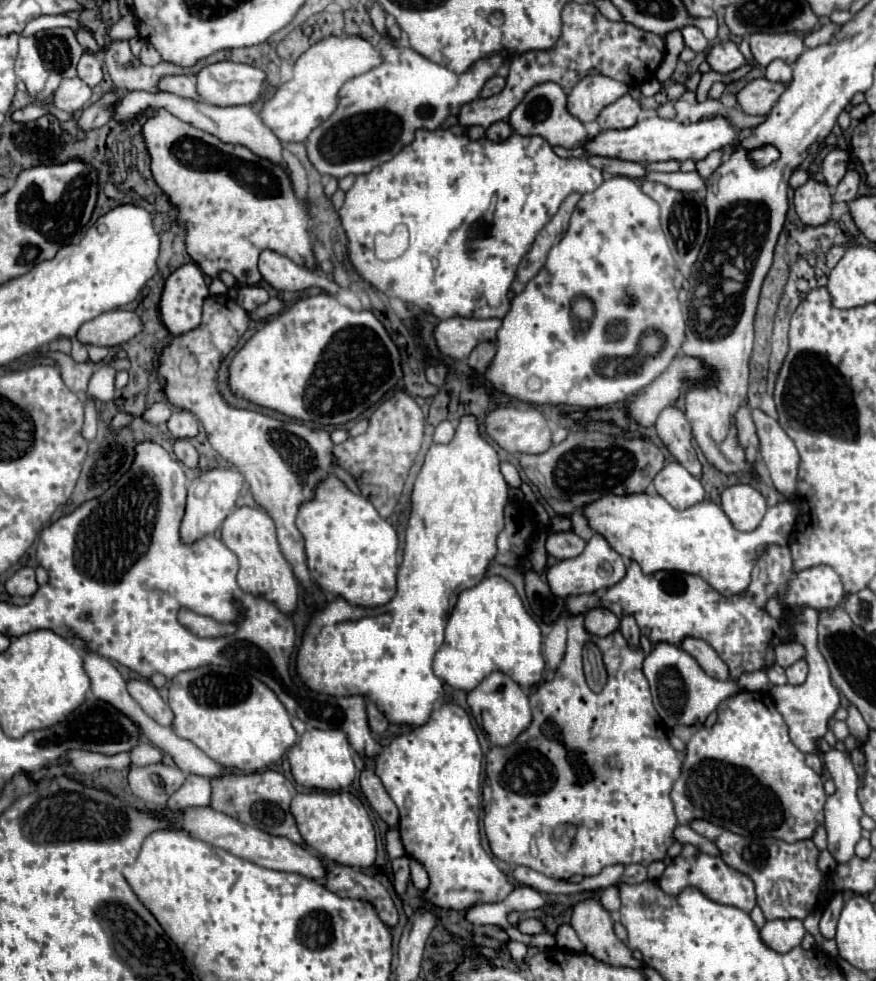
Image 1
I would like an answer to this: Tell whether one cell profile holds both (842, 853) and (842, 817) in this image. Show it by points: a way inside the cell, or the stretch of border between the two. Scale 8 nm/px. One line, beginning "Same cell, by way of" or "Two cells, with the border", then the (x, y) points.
Same cell, by way of (847, 835)

